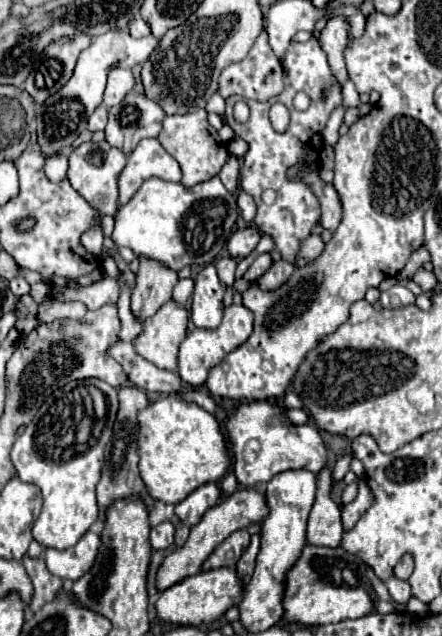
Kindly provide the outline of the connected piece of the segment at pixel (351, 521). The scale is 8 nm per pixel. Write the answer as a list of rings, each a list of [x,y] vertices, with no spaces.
[[[360,479],[358,497],[352,503],[344,505],[344,509],[342,509],[342,523],[344,523],[346,531],[350,531],[356,525],[356,521],[372,505],[372,501],[374,501],[374,495],[370,493],[370,487],[366,485],[366,479]]]

